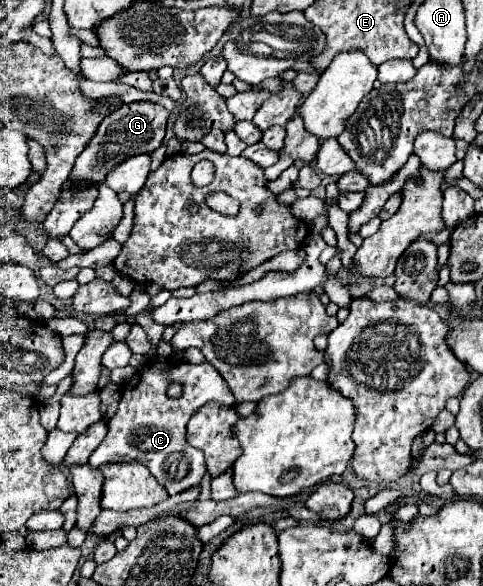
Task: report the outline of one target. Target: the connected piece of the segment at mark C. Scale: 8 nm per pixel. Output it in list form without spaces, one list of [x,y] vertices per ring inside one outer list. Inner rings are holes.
[[[162,358],[148,362],[124,388],[118,412],[112,420],[108,420],[108,436],[92,452],[88,464],[92,468],[100,468],[112,462],[140,462],[168,490],[170,496],[198,486],[206,472],[206,462],[200,450],[186,444],[186,424],[190,416],[208,400],[224,400],[226,406],[232,406],[232,392],[226,386],[226,380],[208,362],[200,366],[192,366],[188,362],[174,362],[174,366],[170,366],[170,360]],[[170,382],[182,384],[182,396],[178,400],[166,396]]]

